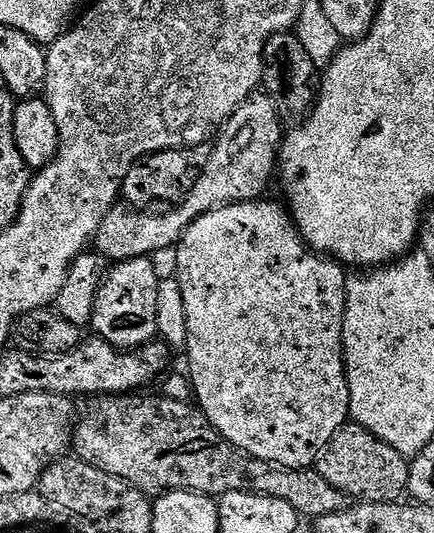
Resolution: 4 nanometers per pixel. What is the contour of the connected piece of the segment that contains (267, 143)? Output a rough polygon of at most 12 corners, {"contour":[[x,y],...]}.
{"contour":[[245,99],[217,132],[181,203],[127,210],[107,260],[173,248],[191,223],[261,200],[276,179],[283,116]]}

